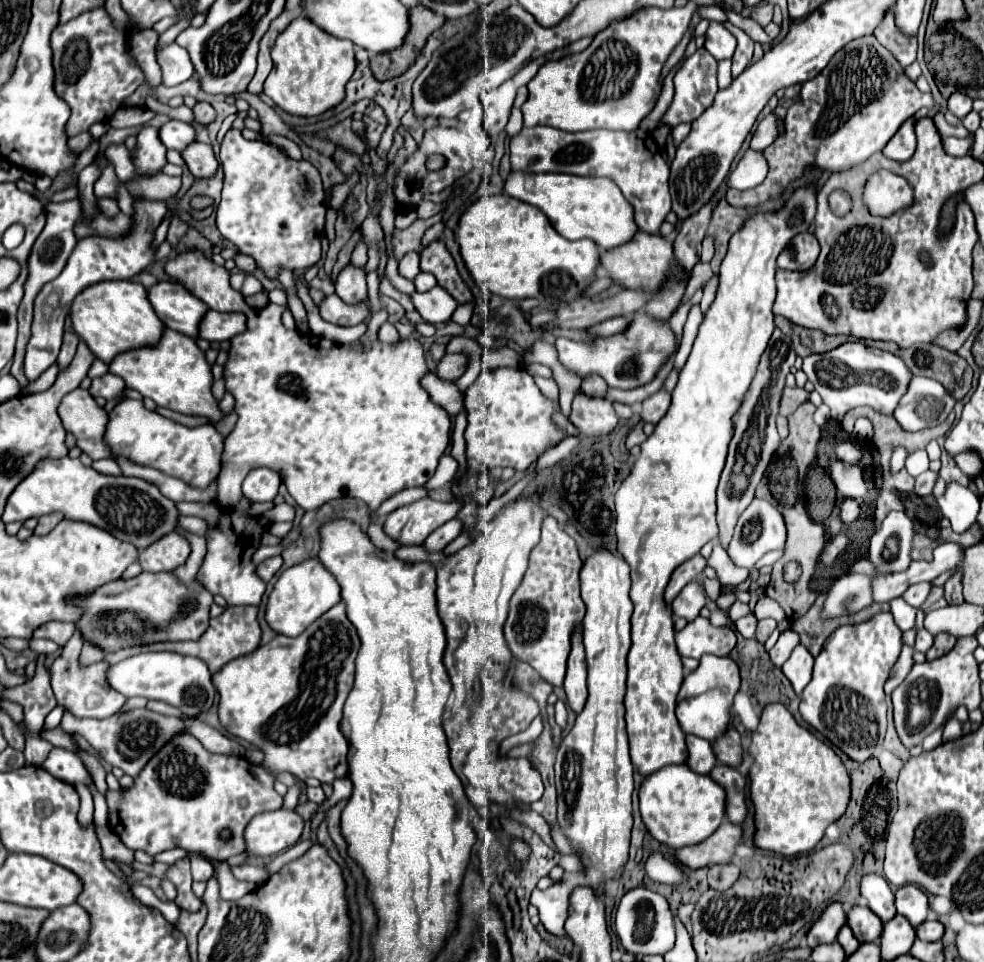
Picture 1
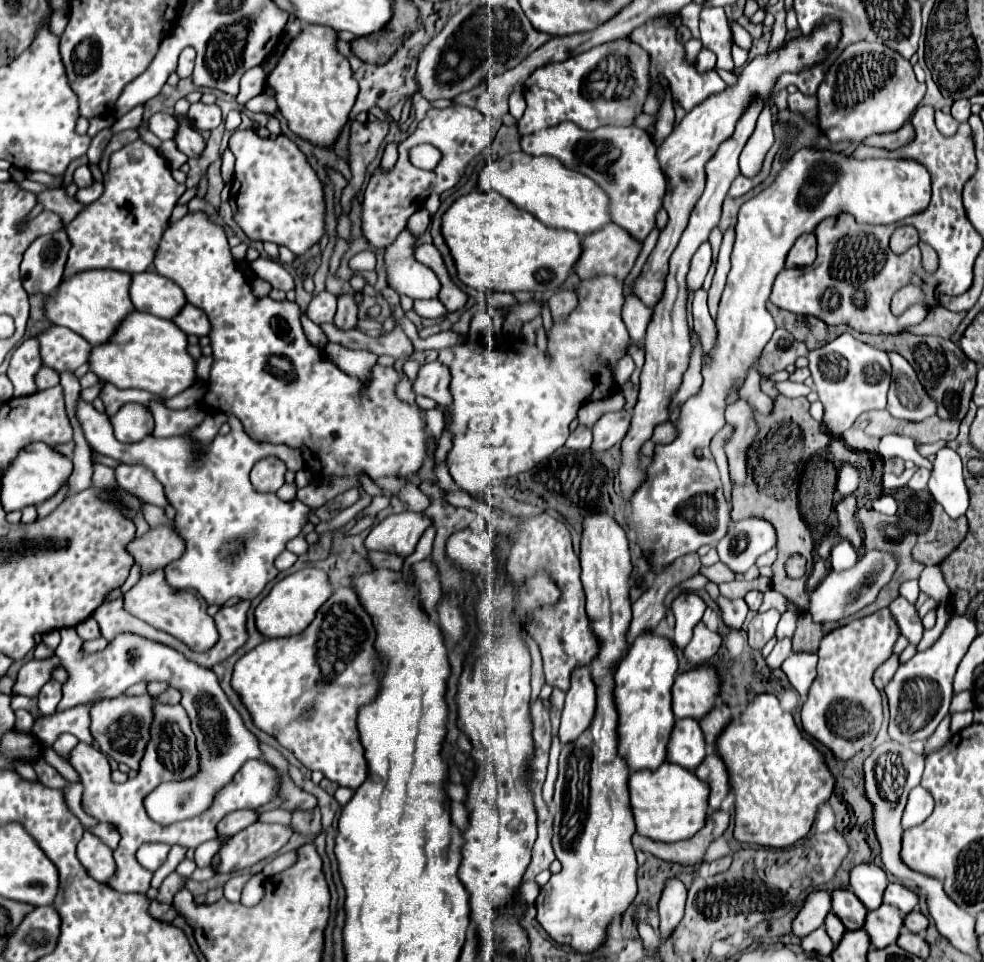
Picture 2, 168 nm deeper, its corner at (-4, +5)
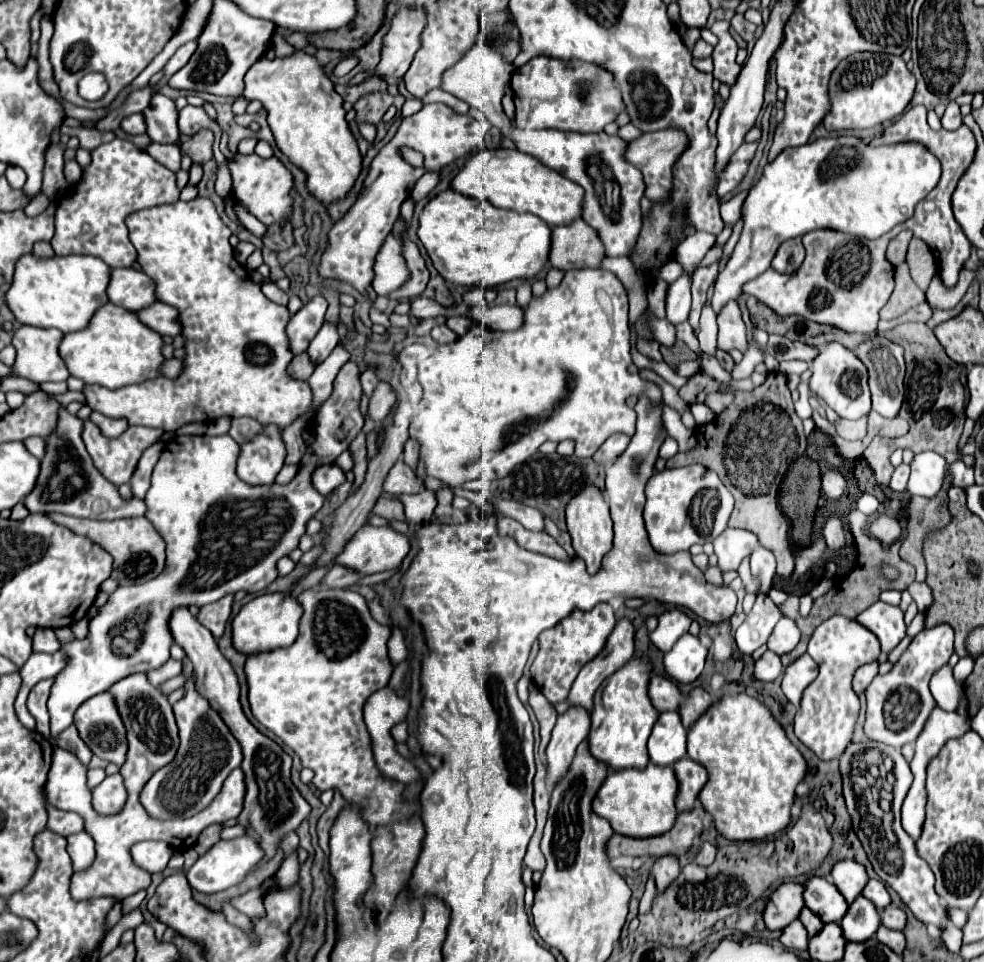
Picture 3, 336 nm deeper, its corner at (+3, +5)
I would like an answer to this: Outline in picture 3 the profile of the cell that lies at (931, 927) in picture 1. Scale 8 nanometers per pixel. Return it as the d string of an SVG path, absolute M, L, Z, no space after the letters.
M888 906L886 910L880 912L880 922L886 928L902 930L906 926L906 914L900 908L896 908L896 906Z

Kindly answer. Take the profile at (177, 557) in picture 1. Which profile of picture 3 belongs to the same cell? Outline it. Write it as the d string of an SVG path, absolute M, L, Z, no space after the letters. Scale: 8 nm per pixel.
M46 514L50 516L52 522L66 526L68 530L74 530L76 534L82 534L90 538L94 544L102 546L112 558L112 578L120 586L130 586L130 584L140 584L156 578L166 564L166 544L162 536L154 530L154 526L144 518L122 518L122 520L112 520L112 522L96 522L96 520L82 520L66 514Z

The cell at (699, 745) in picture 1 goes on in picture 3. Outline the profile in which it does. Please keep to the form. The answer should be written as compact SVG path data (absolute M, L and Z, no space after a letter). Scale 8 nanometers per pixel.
M660 712L648 738L650 760L658 766L672 766L686 756L686 728L676 712Z

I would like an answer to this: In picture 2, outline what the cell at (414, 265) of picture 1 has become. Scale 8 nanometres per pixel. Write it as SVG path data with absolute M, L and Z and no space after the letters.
M421 208L421 210L417 210L417 214L413 214L413 216L409 218L407 230L409 230L411 236L419 242L421 236L423 236L423 232L427 230L427 226L429 226L429 212L427 212L425 208Z

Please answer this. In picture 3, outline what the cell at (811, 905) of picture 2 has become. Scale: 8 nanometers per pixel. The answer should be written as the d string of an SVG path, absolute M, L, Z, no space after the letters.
M794 882L780 884L766 900L762 918L768 930L782 930L792 920L798 918L800 910L804 908L802 902L802 886Z

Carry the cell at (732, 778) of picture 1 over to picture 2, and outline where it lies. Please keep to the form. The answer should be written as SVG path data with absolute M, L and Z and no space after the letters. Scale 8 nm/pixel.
M717 752L709 754L703 764L695 770L697 778L701 778L703 782L707 782L711 786L711 794L709 794L709 808L711 810L721 810L721 802L725 800L727 792L729 792L729 770L725 766L725 762L721 760L721 756Z

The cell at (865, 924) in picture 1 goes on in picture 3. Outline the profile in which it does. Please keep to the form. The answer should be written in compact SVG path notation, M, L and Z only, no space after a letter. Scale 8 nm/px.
M808 878L802 894L806 908L810 908L822 922L840 922L848 910L848 902L838 894L836 886L824 878Z

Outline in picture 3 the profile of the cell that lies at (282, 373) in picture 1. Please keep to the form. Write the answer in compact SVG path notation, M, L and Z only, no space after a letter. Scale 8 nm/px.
M194 198L190 202L178 200L172 204L152 206L126 216L126 226L130 230L130 242L138 252L142 272L156 284L156 300L178 310L178 322L182 326L180 334L186 340L184 370L174 380L152 378L150 382L132 384L118 390L86 386L84 396L88 406L104 416L126 418L128 424L160 428L164 432L176 432L180 426L200 420L210 423L220 416L250 416L260 424L288 428L298 416L310 410L312 390L308 382L294 380L286 372L286 366L292 360L284 332L290 320L288 308L268 300L260 286L250 280L248 270L238 264L234 258L234 248L228 242L232 230L218 216L214 202L208 198Z

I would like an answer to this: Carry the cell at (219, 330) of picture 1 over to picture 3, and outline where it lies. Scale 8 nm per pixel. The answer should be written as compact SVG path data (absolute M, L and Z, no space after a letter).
M154 302L148 308L142 308L136 312L142 322L146 322L146 326L150 326L154 332L162 334L162 336L178 336L180 332L180 324L178 324L178 310L170 308L162 302Z

